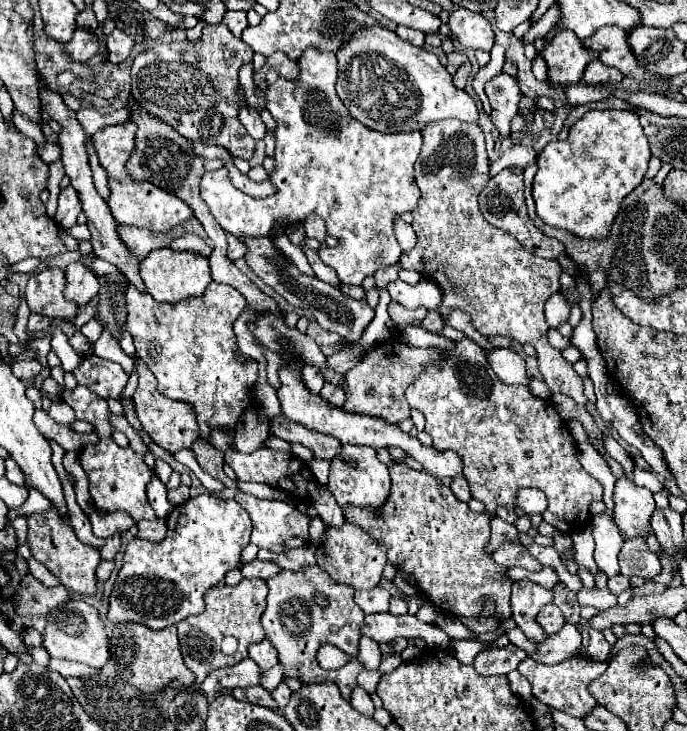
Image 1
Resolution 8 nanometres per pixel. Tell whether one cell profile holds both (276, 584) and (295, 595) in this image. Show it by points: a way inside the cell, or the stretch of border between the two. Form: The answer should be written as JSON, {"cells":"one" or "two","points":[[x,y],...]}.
{"cells":"one","points":[[288,583]]}

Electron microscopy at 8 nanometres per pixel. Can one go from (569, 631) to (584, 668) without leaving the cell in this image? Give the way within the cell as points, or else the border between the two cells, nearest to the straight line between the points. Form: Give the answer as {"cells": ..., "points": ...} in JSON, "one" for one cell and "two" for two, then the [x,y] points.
{"cells":"two","points":[[533,658],[540,663],[557,665],[566,659],[575,657]]}

